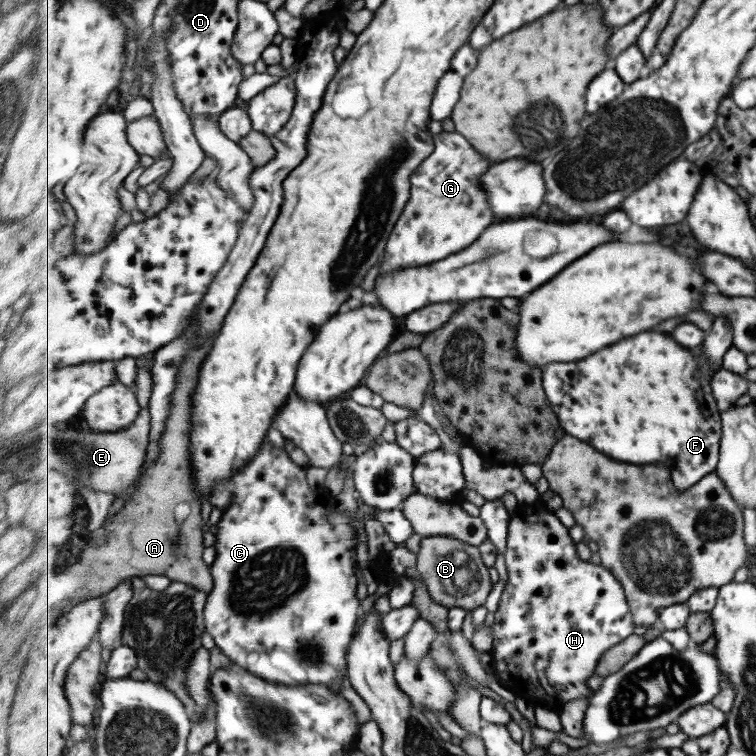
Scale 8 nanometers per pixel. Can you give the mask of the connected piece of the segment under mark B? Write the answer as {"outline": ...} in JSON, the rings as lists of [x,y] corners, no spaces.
{"outline":[[[445,535],[422,537],[419,545],[417,570],[435,602],[449,608],[462,608],[465,612],[485,604],[493,582],[488,577],[488,566],[482,560],[480,547]]]}

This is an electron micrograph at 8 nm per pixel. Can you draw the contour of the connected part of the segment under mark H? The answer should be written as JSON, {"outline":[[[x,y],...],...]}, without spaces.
{"outline":[[[533,514],[533,516],[511,517],[508,530],[508,545],[505,552],[505,564],[508,572],[507,583],[505,584],[495,617],[495,644],[491,653],[494,661],[493,673],[496,673],[497,680],[510,689],[517,697],[521,697],[533,705],[541,705],[552,710],[557,715],[565,708],[567,702],[577,698],[588,698],[590,702],[591,690],[589,690],[589,678],[595,675],[599,660],[605,652],[611,651],[613,647],[621,644],[629,636],[635,634],[636,624],[633,622],[632,609],[628,603],[628,594],[624,584],[615,576],[611,569],[603,564],[595,564],[592,561],[581,560],[578,555],[578,546],[570,535],[570,528],[561,524],[555,514]]]}

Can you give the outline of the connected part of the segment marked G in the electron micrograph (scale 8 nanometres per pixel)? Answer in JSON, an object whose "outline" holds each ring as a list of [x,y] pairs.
{"outline":[[[459,132],[437,134],[437,152],[433,152],[433,156],[417,168],[417,176],[413,176],[411,202],[393,230],[383,256],[385,264],[381,264],[378,276],[403,268],[429,266],[472,246],[496,216],[481,186],[481,178],[489,166],[489,158],[479,154]]]}

